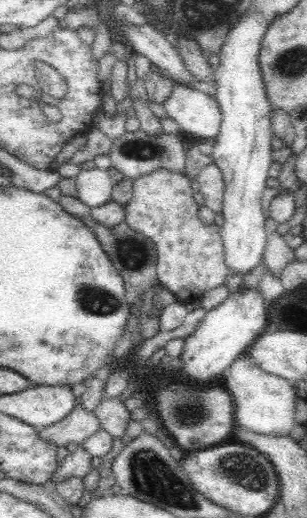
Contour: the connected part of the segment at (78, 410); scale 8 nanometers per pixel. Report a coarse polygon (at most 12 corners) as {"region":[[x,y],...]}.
{"region":[[77,405],[63,421],[38,429],[42,441],[63,449],[97,431],[96,415]]}

